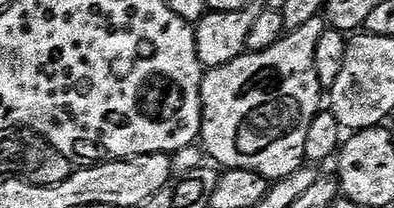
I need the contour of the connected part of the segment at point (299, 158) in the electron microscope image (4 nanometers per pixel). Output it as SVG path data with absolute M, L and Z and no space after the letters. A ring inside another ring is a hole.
M320 16L303 23L303 27L286 32L275 47L258 53L244 52L223 67L208 70L201 78L200 144L222 170L255 171L270 179L280 179L302 168L305 161L307 131L317 113L323 109L323 90L315 75L315 47L319 35L327 28Z

